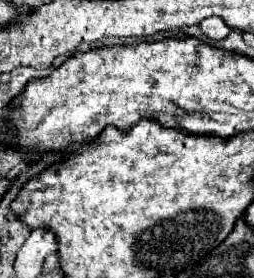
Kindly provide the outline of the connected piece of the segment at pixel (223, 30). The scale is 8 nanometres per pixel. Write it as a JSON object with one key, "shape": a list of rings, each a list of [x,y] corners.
{"shape":[[[209,16],[209,18],[205,18],[205,20],[199,24],[199,28],[201,28],[201,32],[203,32],[205,36],[209,36],[211,40],[223,40],[223,38],[227,38],[227,34],[231,32],[231,28],[229,28],[219,16]]]}

